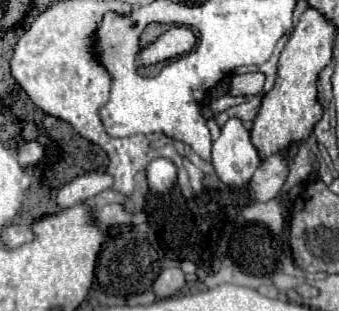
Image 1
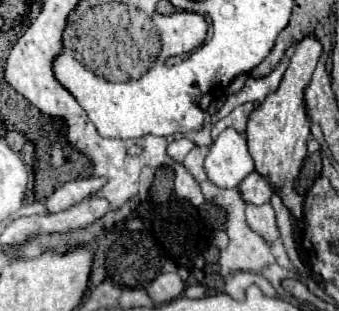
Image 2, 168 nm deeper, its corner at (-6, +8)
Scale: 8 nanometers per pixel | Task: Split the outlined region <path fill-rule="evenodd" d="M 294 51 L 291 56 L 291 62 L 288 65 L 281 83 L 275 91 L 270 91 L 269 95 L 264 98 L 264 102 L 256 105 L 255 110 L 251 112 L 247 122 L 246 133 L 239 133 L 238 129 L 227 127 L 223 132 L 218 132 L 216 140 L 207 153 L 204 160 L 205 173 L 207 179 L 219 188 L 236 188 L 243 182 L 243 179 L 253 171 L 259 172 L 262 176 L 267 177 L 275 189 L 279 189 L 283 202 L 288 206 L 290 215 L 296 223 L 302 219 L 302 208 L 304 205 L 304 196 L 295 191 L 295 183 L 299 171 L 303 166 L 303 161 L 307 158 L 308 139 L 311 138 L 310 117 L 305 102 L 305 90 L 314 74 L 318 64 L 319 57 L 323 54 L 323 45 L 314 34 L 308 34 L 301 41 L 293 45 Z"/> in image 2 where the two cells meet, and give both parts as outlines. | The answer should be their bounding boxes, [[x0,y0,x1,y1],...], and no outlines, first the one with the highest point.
[[245,34,323,223],[204,127,255,188]]

